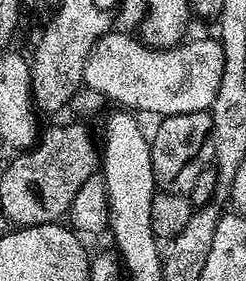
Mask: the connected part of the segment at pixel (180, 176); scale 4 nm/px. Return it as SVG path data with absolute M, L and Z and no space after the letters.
M193 111L185 115L173 115L158 122L155 134L150 134L153 175L155 184L164 193L190 194L201 171L214 162L214 121L210 112Z

